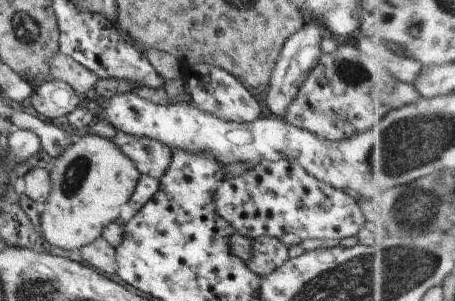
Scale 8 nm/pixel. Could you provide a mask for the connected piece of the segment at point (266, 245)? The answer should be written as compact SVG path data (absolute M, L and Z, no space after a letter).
M258 237L254 240L252 262L247 265L257 275L270 274L289 259L288 249L279 238Z

